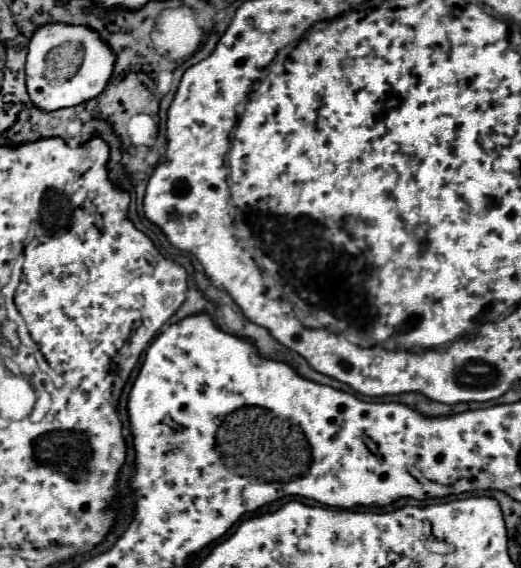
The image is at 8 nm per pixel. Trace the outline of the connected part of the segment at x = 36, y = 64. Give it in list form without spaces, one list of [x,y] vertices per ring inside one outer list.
[[[46,24],[34,32],[30,42],[26,60],[28,96],[34,106],[46,112],[86,104],[106,88],[114,62],[114,52],[94,30],[86,26]]]

